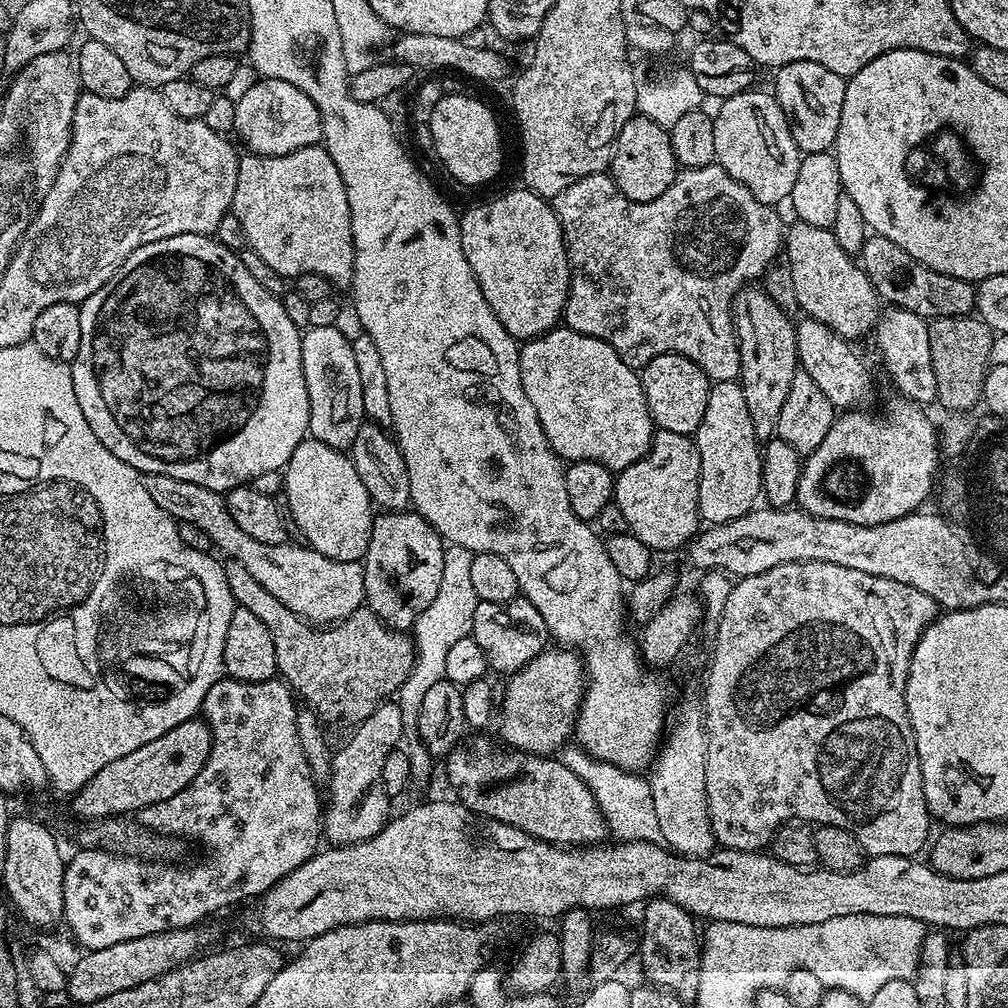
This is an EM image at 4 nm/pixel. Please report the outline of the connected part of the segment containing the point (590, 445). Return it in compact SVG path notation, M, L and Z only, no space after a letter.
M557 326L551 332L546 332L542 336L533 336L531 340L521 343L519 349L522 390L526 390L526 398L530 398L530 406L534 406L534 414L538 414L538 422L546 434L548 445L552 447L553 452L560 457L561 461L589 460L590 462L598 462L602 466L612 469L613 473L619 474L623 468L638 462L646 455L648 447L652 444L654 425L646 402L644 384L640 380L640 372L635 368L626 366L626 362L622 362L622 358L618 358L618 350L614 350L614 346L610 346L598 338L590 338L586 334L578 334L567 326Z

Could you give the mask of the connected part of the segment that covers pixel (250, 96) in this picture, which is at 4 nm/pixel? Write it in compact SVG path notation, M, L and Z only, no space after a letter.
M257 79L241 91L235 101L234 129L240 135L239 143L245 144L249 153L257 156L281 156L294 150L311 148L318 140L318 113L310 98L293 94L286 82Z

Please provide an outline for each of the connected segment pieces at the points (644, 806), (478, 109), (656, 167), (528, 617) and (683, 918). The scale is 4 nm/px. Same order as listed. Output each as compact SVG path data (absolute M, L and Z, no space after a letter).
M582 750L567 757L568 769L582 780L594 794L596 805L617 841L645 840L648 844L660 844L662 830L658 830L658 814L654 810L654 798L647 779L641 775L624 772L616 764L596 760Z
M441 95L430 114L431 147L444 163L444 168L464 184L484 184L500 172L504 152L500 149L500 128L496 116L480 100L472 96Z
M634 114L619 125L614 137L610 175L618 190L626 194L626 198L638 202L650 202L658 198L668 189L670 182L674 182L677 171L669 129L639 114Z
M523 598L505 604L479 601L477 609L474 610L470 635L474 642L478 642L478 646L482 646L482 654L486 654L486 662L493 673L511 674L522 670L550 644L548 627L546 622L542 622L542 614L538 614L536 607Z
M653 897L644 905L640 934L640 960L649 985L676 996L681 1002L695 1001L698 994L702 946L691 913L664 897Z

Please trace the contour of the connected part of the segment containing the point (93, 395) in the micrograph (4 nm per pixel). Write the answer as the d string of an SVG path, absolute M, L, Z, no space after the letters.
M178 234L174 238L162 238L146 246L138 246L126 262L90 298L79 305L82 318L82 346L78 346L76 359L71 361L74 394L90 430L98 434L98 442L114 453L122 462L141 474L153 472L178 478L182 482L194 482L210 490L227 494L232 488L247 485L258 474L281 471L294 454L296 447L309 435L310 397L306 378L303 377L301 329L290 322L281 297L258 284L257 279L246 270L239 255L233 249L212 236L202 234Z

